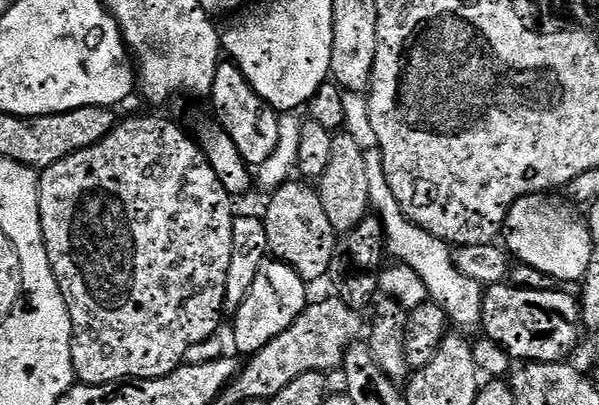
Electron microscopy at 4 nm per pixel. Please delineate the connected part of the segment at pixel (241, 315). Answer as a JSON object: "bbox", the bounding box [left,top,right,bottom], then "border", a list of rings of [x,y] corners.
{"bbox":[232,257,310,357],"border":[[[269,257],[258,269],[258,277],[254,277],[254,285],[250,285],[250,293],[246,293],[246,301],[234,313],[236,324],[232,327],[232,339],[244,357],[251,357],[261,351],[278,333],[290,329],[297,317],[303,313],[310,302],[306,288],[306,280],[290,265],[281,263],[275,257]]]}

